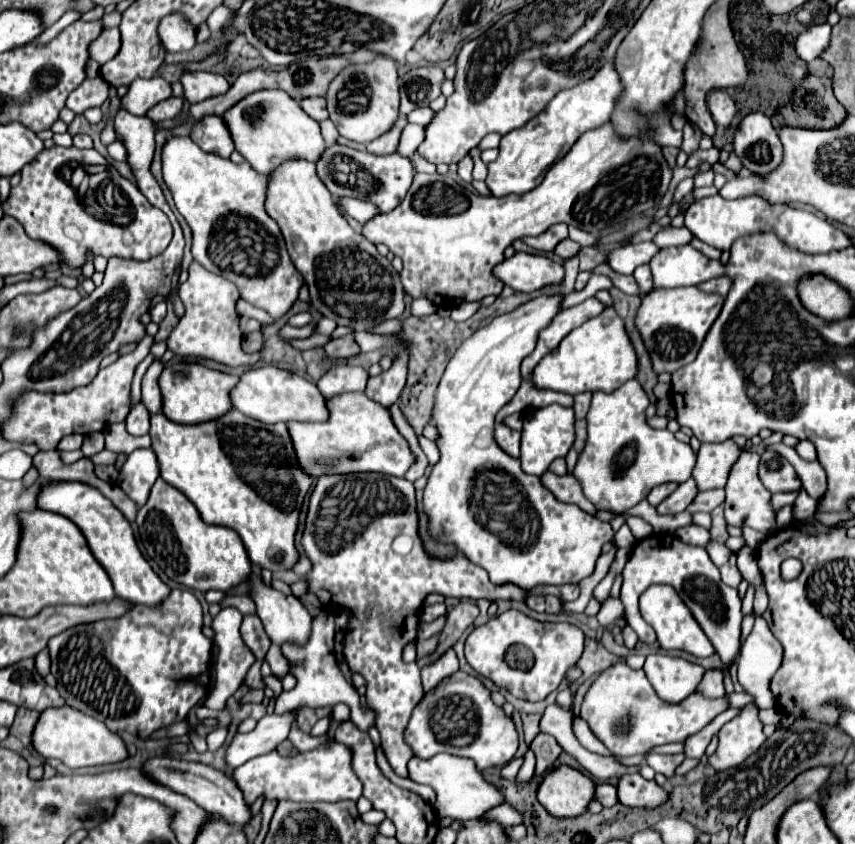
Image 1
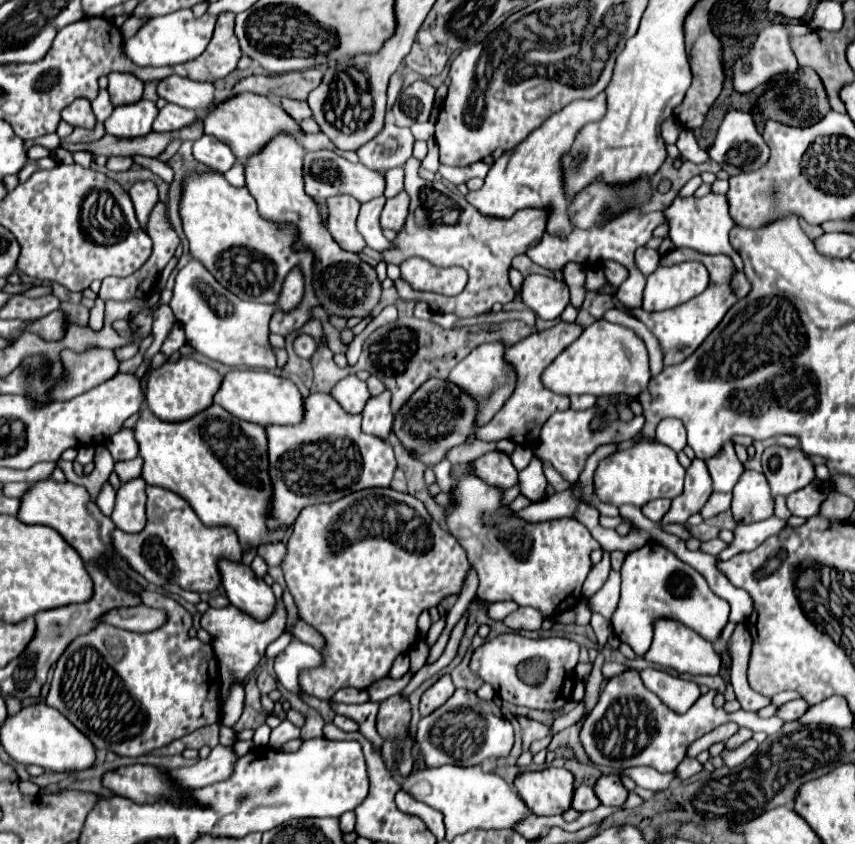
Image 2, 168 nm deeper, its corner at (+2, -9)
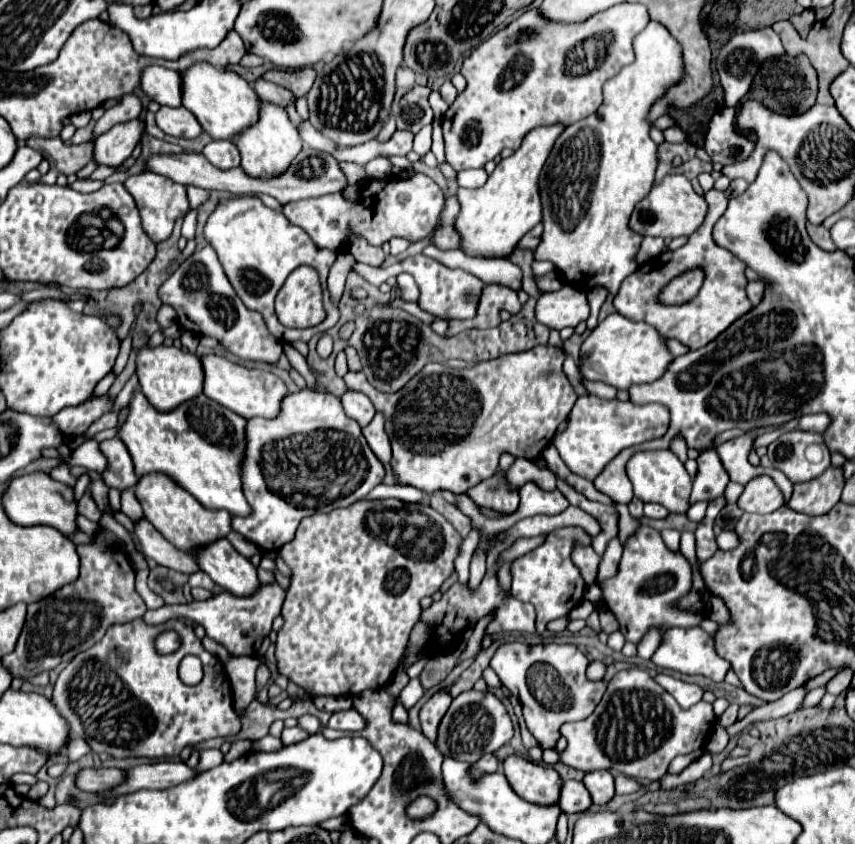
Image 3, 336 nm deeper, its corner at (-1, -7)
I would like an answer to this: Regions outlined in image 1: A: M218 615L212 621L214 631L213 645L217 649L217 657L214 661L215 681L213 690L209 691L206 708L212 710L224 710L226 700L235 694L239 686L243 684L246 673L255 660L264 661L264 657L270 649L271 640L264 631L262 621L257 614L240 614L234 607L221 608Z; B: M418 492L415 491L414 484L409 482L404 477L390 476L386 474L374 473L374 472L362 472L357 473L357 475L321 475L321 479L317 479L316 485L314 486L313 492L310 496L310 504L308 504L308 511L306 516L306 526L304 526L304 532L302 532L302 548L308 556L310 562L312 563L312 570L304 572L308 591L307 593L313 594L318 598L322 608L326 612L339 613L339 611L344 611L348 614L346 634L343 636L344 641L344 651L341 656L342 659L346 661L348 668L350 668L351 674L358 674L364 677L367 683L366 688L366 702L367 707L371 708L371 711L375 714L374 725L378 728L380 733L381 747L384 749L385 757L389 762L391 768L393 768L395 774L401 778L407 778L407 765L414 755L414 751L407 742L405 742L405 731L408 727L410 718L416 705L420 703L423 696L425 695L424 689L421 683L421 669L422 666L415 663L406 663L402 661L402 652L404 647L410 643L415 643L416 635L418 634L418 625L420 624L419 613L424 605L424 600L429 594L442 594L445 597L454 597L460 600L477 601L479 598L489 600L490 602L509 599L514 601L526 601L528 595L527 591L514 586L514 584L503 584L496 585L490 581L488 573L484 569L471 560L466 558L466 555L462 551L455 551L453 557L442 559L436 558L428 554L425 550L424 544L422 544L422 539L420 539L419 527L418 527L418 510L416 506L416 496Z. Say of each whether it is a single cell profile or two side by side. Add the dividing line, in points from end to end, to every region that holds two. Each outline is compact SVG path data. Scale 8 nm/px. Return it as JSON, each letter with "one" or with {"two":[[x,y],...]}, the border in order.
{"A":{"two":[[243,615],[239,633],[243,643],[251,651],[255,659]]},"B":"one"}

